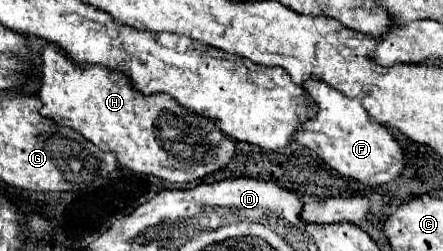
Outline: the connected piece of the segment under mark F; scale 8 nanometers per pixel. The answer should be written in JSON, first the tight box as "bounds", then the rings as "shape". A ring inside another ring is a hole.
{"bounds":[297,81,403,185],"shape":[[[307,81],[303,87],[319,105],[319,113],[297,131],[297,143],[315,151],[317,157],[325,161],[331,169],[335,169],[339,175],[355,179],[363,185],[385,185],[403,175],[403,147],[395,141],[395,137],[389,133],[385,125],[373,121],[365,113],[361,101],[347,99],[343,93],[337,93],[323,81]]]}

